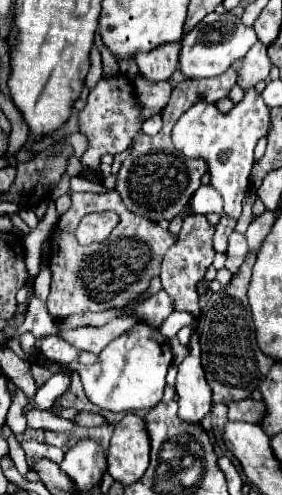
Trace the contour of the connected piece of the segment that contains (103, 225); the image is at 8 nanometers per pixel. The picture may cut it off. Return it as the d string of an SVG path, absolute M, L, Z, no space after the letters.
M90 214L84 216L82 222L78 224L76 238L80 244L90 244L90 242L102 242L110 236L114 226L118 224L116 214Z

